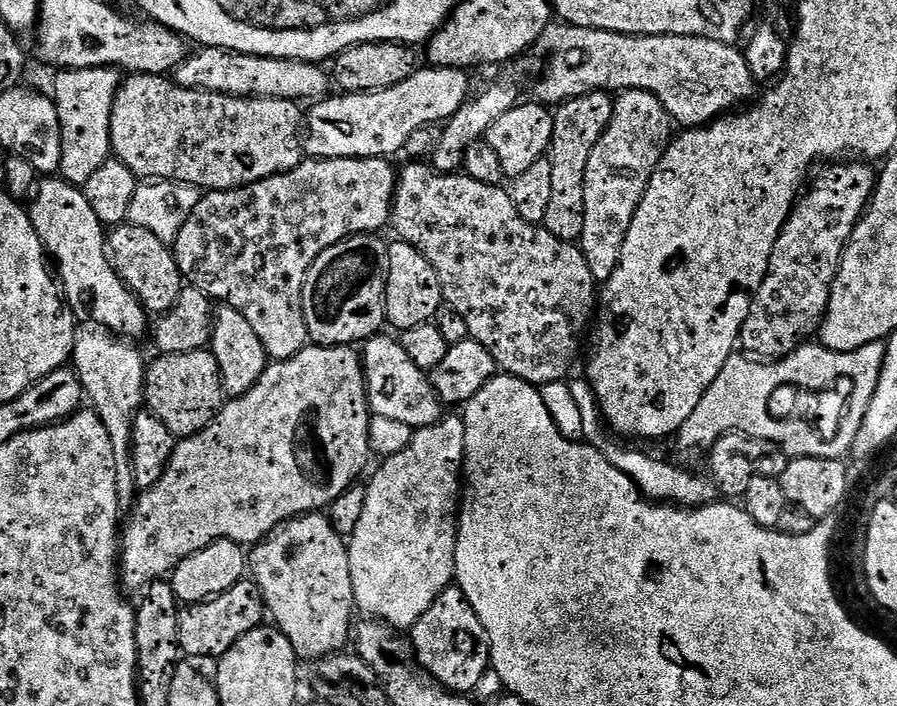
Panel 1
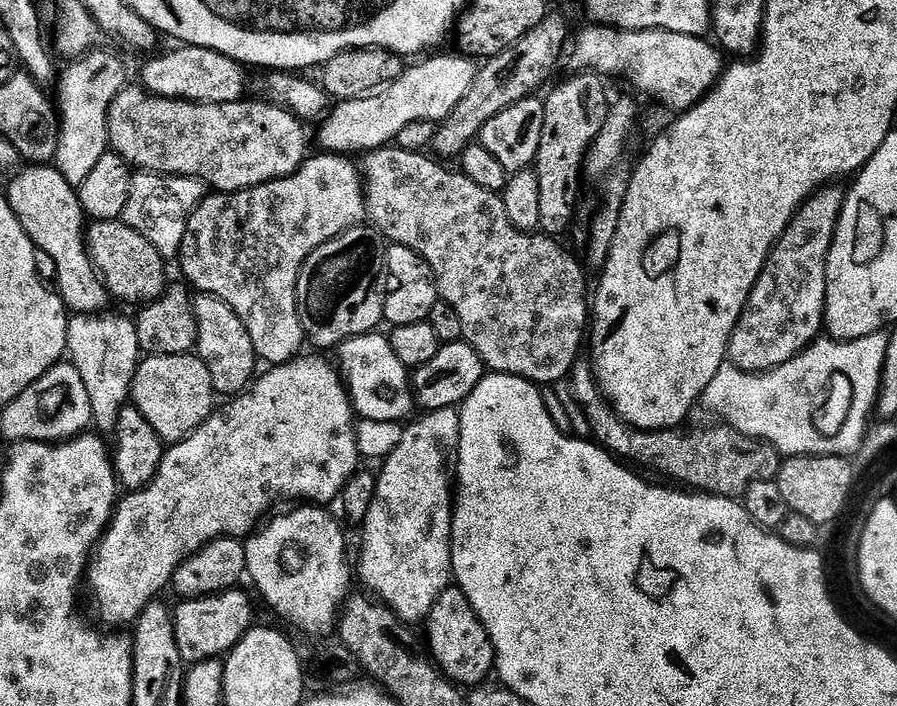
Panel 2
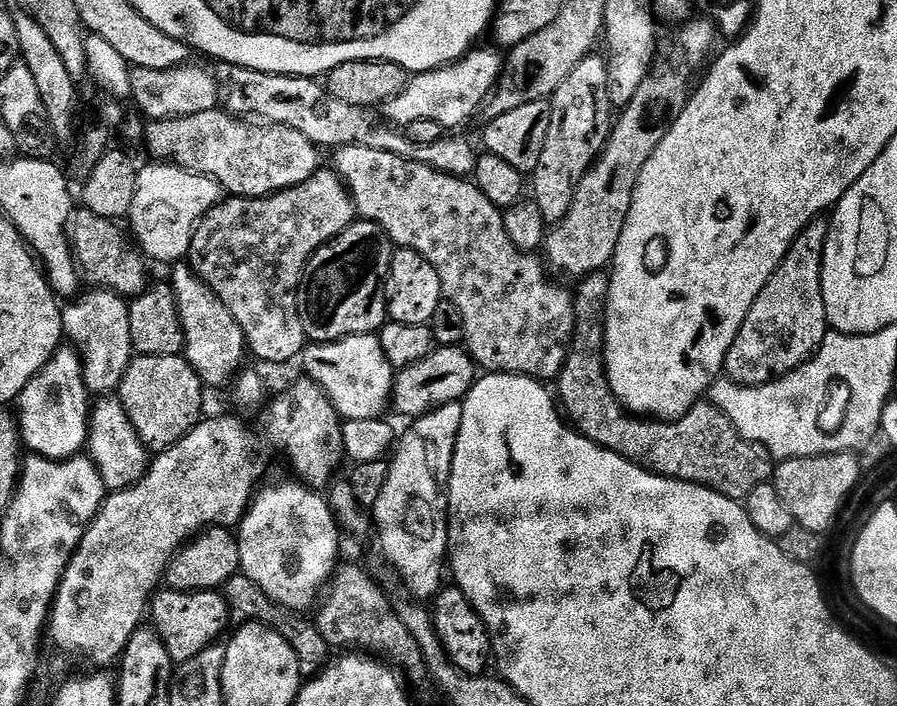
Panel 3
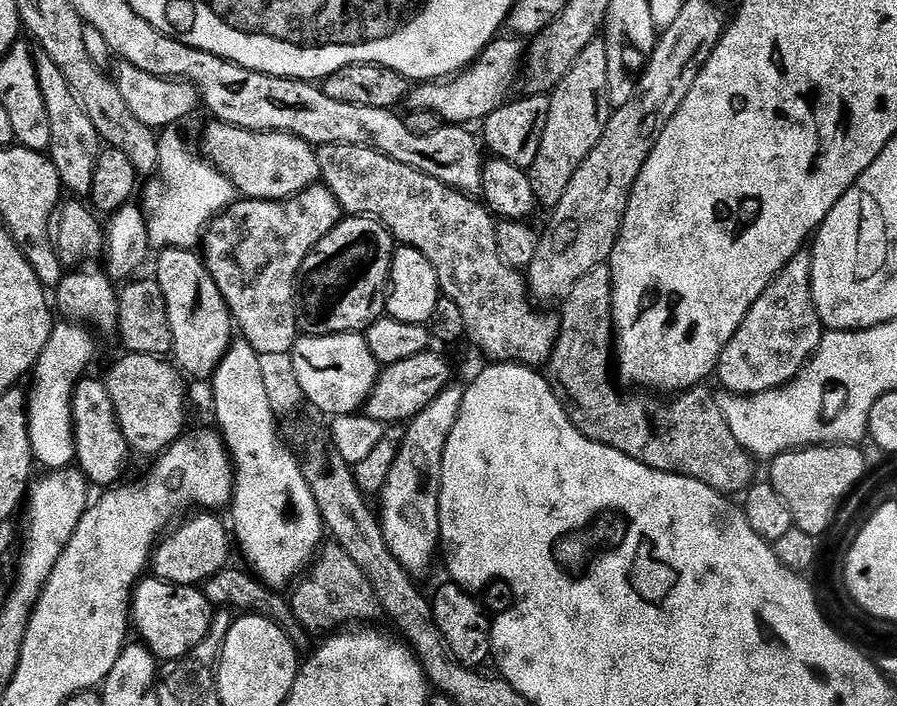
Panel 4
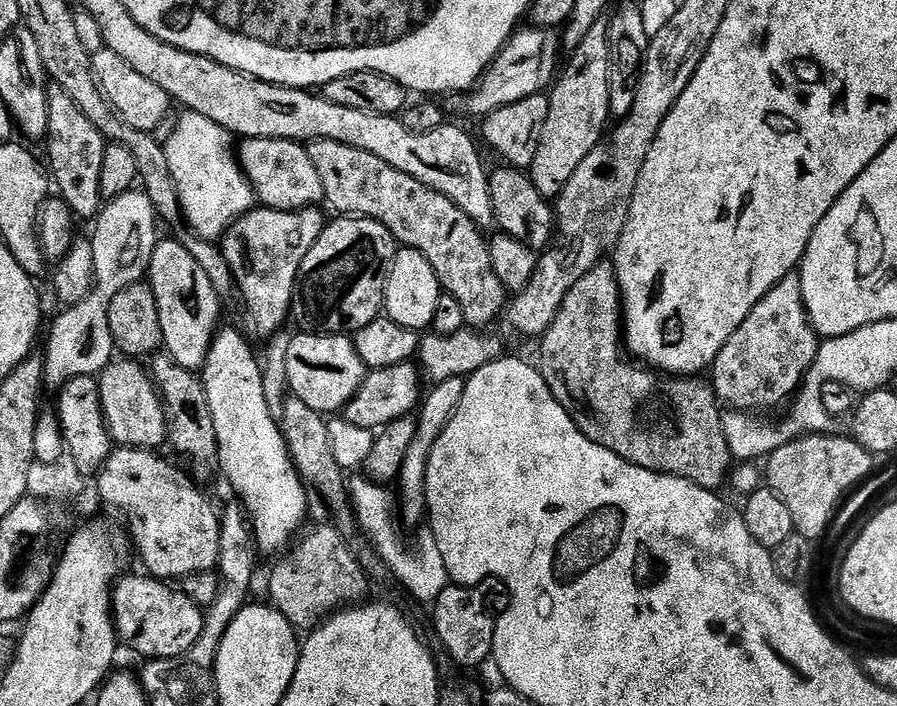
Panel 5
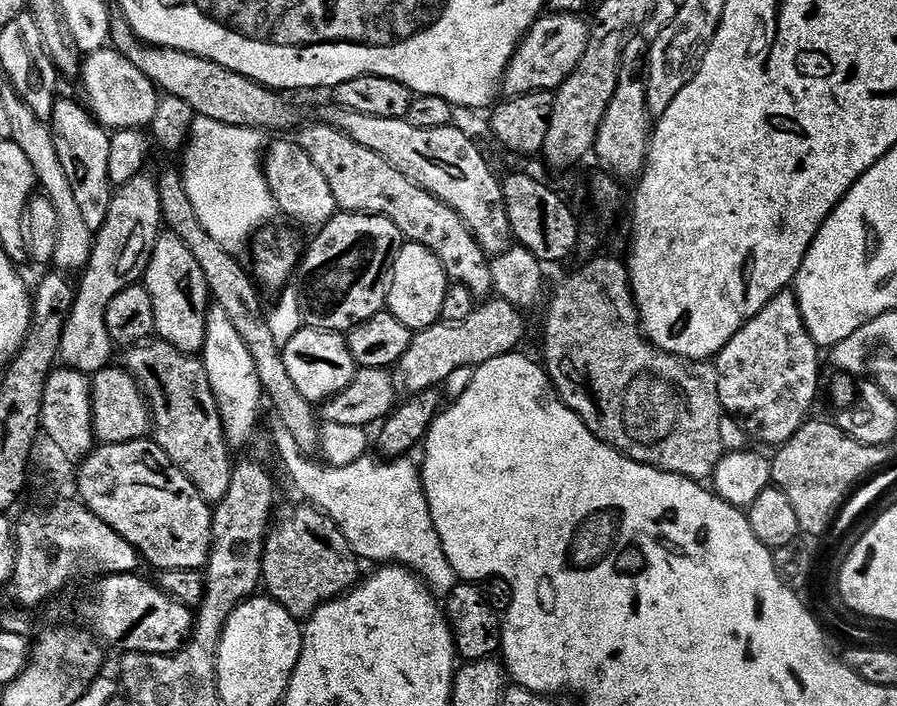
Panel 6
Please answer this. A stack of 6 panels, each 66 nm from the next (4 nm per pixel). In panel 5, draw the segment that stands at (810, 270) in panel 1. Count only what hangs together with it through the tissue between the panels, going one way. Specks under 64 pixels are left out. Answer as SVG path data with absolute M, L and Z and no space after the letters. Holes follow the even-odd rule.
M799 275L787 276L758 301L754 310L750 310L746 322L742 322L742 326L734 330L730 342L722 346L718 358L710 369L710 383L717 397L725 405L732 404L728 406L736 410L760 410L756 408L776 408L779 404L784 403L787 405L799 392L805 376L812 368L817 347L818 337L812 321L808 319L802 282Z

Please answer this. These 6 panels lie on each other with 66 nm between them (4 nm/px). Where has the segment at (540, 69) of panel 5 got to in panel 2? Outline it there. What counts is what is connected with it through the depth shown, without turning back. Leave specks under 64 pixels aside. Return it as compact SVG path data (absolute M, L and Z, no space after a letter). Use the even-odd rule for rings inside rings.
M440 54L429 55L424 58L429 60L424 60L413 68L412 65L405 67L402 75L379 94L339 101L323 117L319 125L320 144L324 147L321 149L332 154L353 154L352 152L367 154L373 148L391 145L396 136L402 134L405 126L410 126L410 122L419 120L442 122L476 85L478 64L475 59L463 54L436 55Z

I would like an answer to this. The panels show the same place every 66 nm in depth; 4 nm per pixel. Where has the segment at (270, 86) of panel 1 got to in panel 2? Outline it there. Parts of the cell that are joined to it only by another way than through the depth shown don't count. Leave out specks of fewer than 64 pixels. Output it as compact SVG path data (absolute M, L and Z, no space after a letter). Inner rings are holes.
M176 46L173 52L168 52L165 56L156 56L144 69L141 70L140 76L142 79L143 87L147 88L148 91L153 92L155 96L165 96L166 98L174 98L175 100L193 100L199 104L225 104L226 102L234 102L235 100L245 99L246 92L244 92L244 87L247 86L248 80L244 77L244 72L246 72L245 65L241 64L239 60L232 60L229 56L224 56L220 52L215 52L209 48L194 48L191 46Z

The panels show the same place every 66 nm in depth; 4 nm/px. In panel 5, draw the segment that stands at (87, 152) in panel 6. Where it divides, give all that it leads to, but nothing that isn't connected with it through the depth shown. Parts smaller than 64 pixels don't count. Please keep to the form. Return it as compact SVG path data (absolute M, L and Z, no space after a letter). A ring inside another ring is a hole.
M49 83L48 105L50 106L50 122L48 123L48 144L47 167L50 169L51 179L54 181L54 188L58 191L59 199L68 203L68 209L72 211L73 217L80 216L88 222L95 221L100 215L102 205L105 203L102 194L102 158L106 141L104 135L78 110L78 102L66 94L62 86Z

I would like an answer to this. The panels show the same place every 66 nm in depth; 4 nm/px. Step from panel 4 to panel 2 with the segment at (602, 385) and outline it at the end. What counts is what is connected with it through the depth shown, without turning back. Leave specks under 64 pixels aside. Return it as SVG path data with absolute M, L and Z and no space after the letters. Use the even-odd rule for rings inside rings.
M578 362L572 367L570 381L572 380L572 392L576 395L578 403L584 407L588 415L588 424L592 427L591 435L595 443L605 447L613 456L633 465L641 464L644 468L657 468L664 476L673 476L673 481L681 485L691 485L693 489L703 490L713 496L726 496L729 498L743 497L744 491L750 486L750 482L759 480L775 480L780 472L782 457L779 450L764 440L756 440L753 436L747 436L745 432L739 432L736 428L719 426L720 428L696 428L693 432L684 432L680 428L663 428L661 432L646 432L642 428L628 424L613 410L605 395L596 383L596 373L591 363Z

